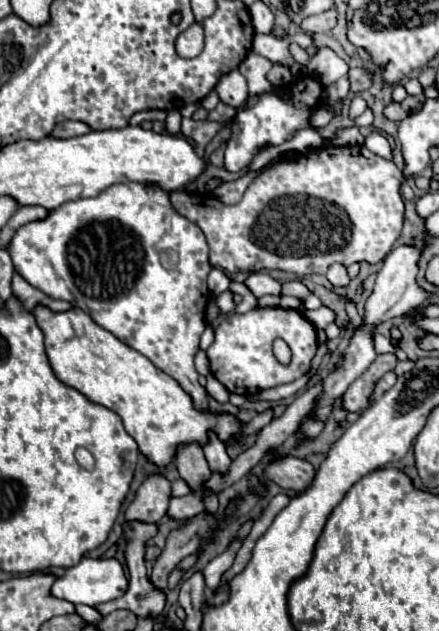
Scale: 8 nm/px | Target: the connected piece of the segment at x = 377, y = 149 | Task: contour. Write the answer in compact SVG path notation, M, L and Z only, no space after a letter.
M372 133L372 135L366 137L364 145L366 145L372 153L376 153L376 155L388 159L388 161L392 161L392 149L390 149L390 143L388 143L388 139L386 139L384 135L380 135L380 133Z

